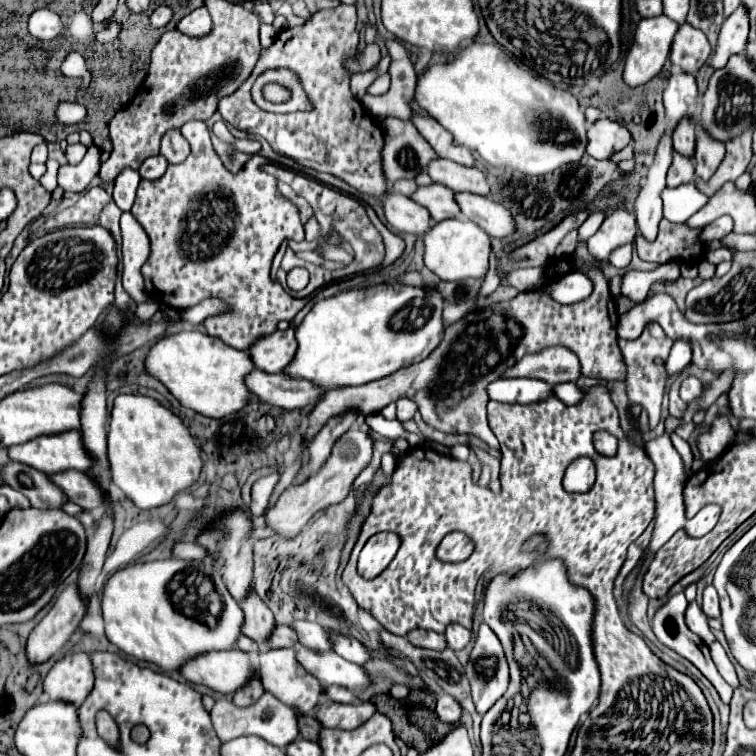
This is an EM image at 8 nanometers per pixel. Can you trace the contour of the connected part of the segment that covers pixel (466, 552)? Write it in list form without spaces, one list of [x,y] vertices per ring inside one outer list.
[[[450,532],[438,544],[436,556],[444,562],[462,562],[472,554],[472,550],[474,550],[474,544],[468,536],[464,536],[464,532]]]

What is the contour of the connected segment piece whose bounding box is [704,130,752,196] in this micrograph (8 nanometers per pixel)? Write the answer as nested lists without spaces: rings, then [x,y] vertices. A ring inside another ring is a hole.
[[[752,130],[726,142],[726,158],[722,160],[718,172],[710,178],[710,182],[706,182],[710,192],[704,192],[704,194],[712,196],[718,188],[722,188],[724,182],[728,180],[734,182],[738,176],[746,172],[750,160],[752,160]]]

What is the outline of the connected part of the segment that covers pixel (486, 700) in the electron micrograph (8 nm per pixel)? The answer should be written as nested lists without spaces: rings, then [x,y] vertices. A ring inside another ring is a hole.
[[[486,624],[480,626],[474,650],[470,654],[470,664],[466,664],[466,674],[472,684],[472,698],[478,712],[490,710],[498,698],[508,690],[510,668],[506,654],[496,634],[492,634]]]

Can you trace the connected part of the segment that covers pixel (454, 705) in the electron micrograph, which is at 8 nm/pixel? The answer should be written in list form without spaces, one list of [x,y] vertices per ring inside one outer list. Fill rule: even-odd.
[[[438,694],[438,704],[436,704],[436,714],[442,722],[448,724],[460,724],[462,716],[464,716],[464,708],[460,708],[460,704],[448,696],[448,694]]]

